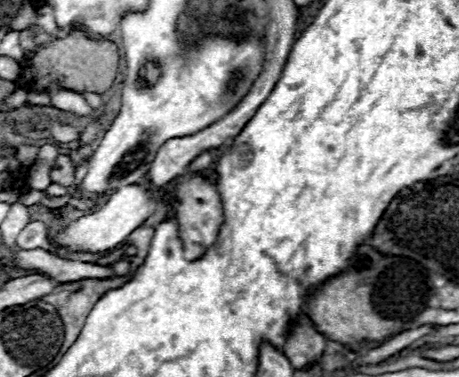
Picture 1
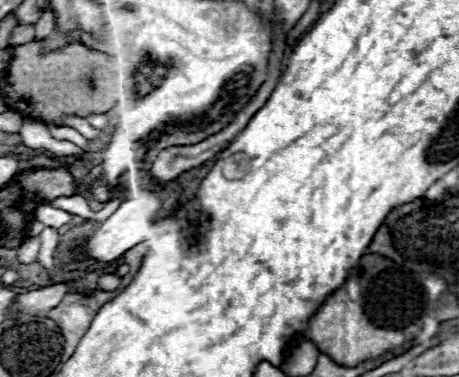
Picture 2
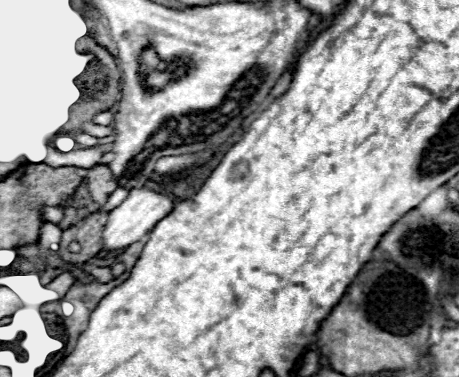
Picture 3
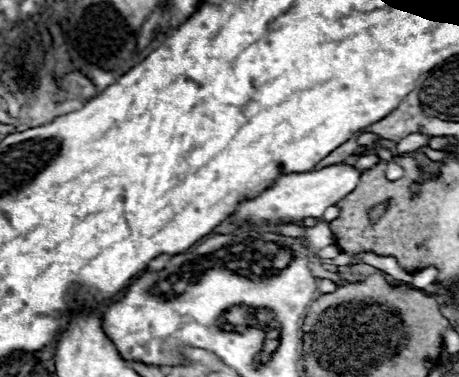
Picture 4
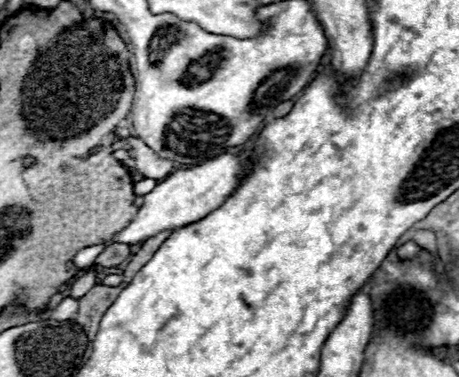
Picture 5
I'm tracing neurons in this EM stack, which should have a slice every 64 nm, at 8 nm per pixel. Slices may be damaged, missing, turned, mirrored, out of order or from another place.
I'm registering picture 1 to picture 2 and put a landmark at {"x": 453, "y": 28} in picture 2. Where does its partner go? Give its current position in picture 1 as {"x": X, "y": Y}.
{"x": 458, "y": 17}

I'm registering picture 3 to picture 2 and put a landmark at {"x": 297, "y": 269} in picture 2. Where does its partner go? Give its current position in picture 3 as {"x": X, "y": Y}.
{"x": 298, "y": 273}

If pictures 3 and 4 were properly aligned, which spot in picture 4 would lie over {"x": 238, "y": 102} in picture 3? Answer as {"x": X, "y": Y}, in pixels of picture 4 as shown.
{"x": 198, "y": 269}

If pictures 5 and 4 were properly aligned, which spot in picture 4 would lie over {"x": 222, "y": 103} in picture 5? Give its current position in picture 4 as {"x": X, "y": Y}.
{"x": 220, "y": 280}

